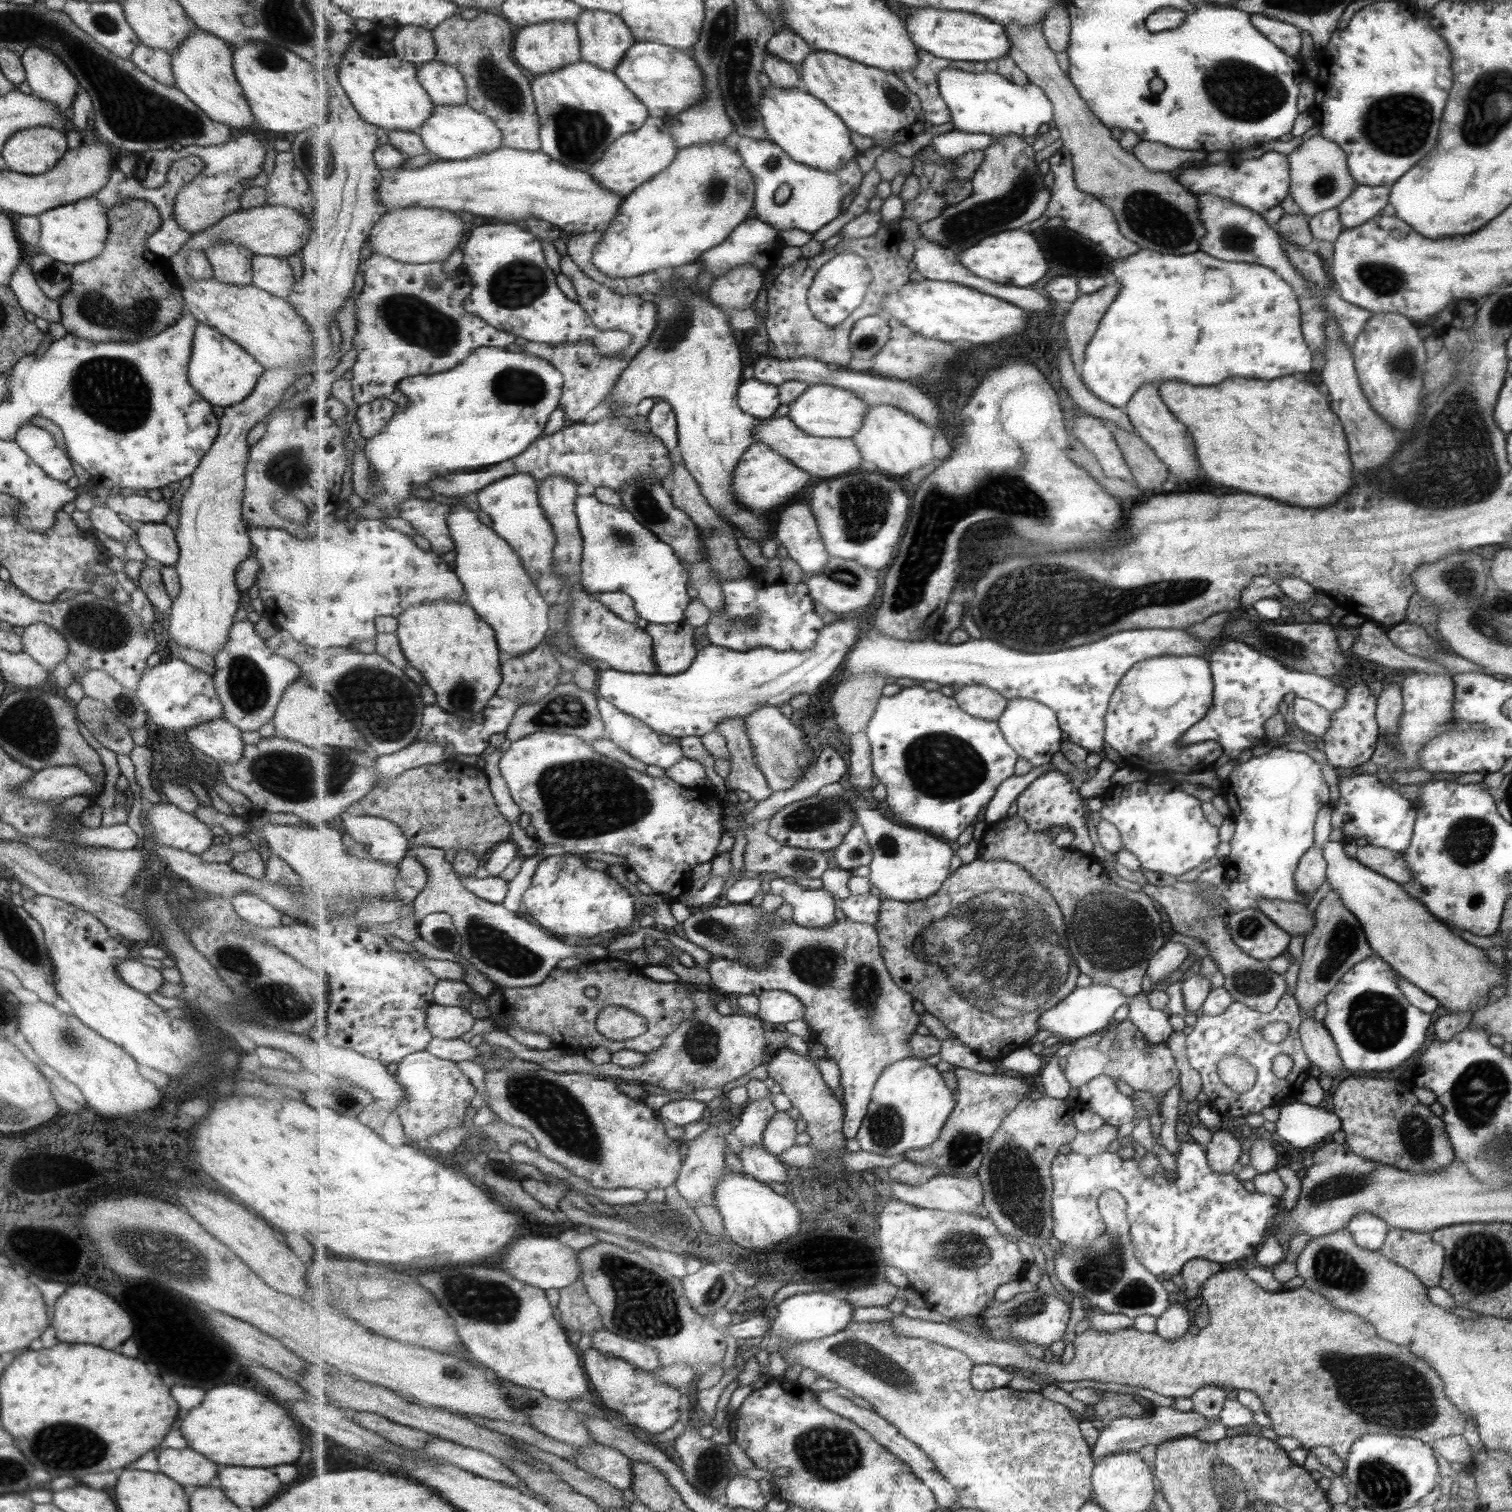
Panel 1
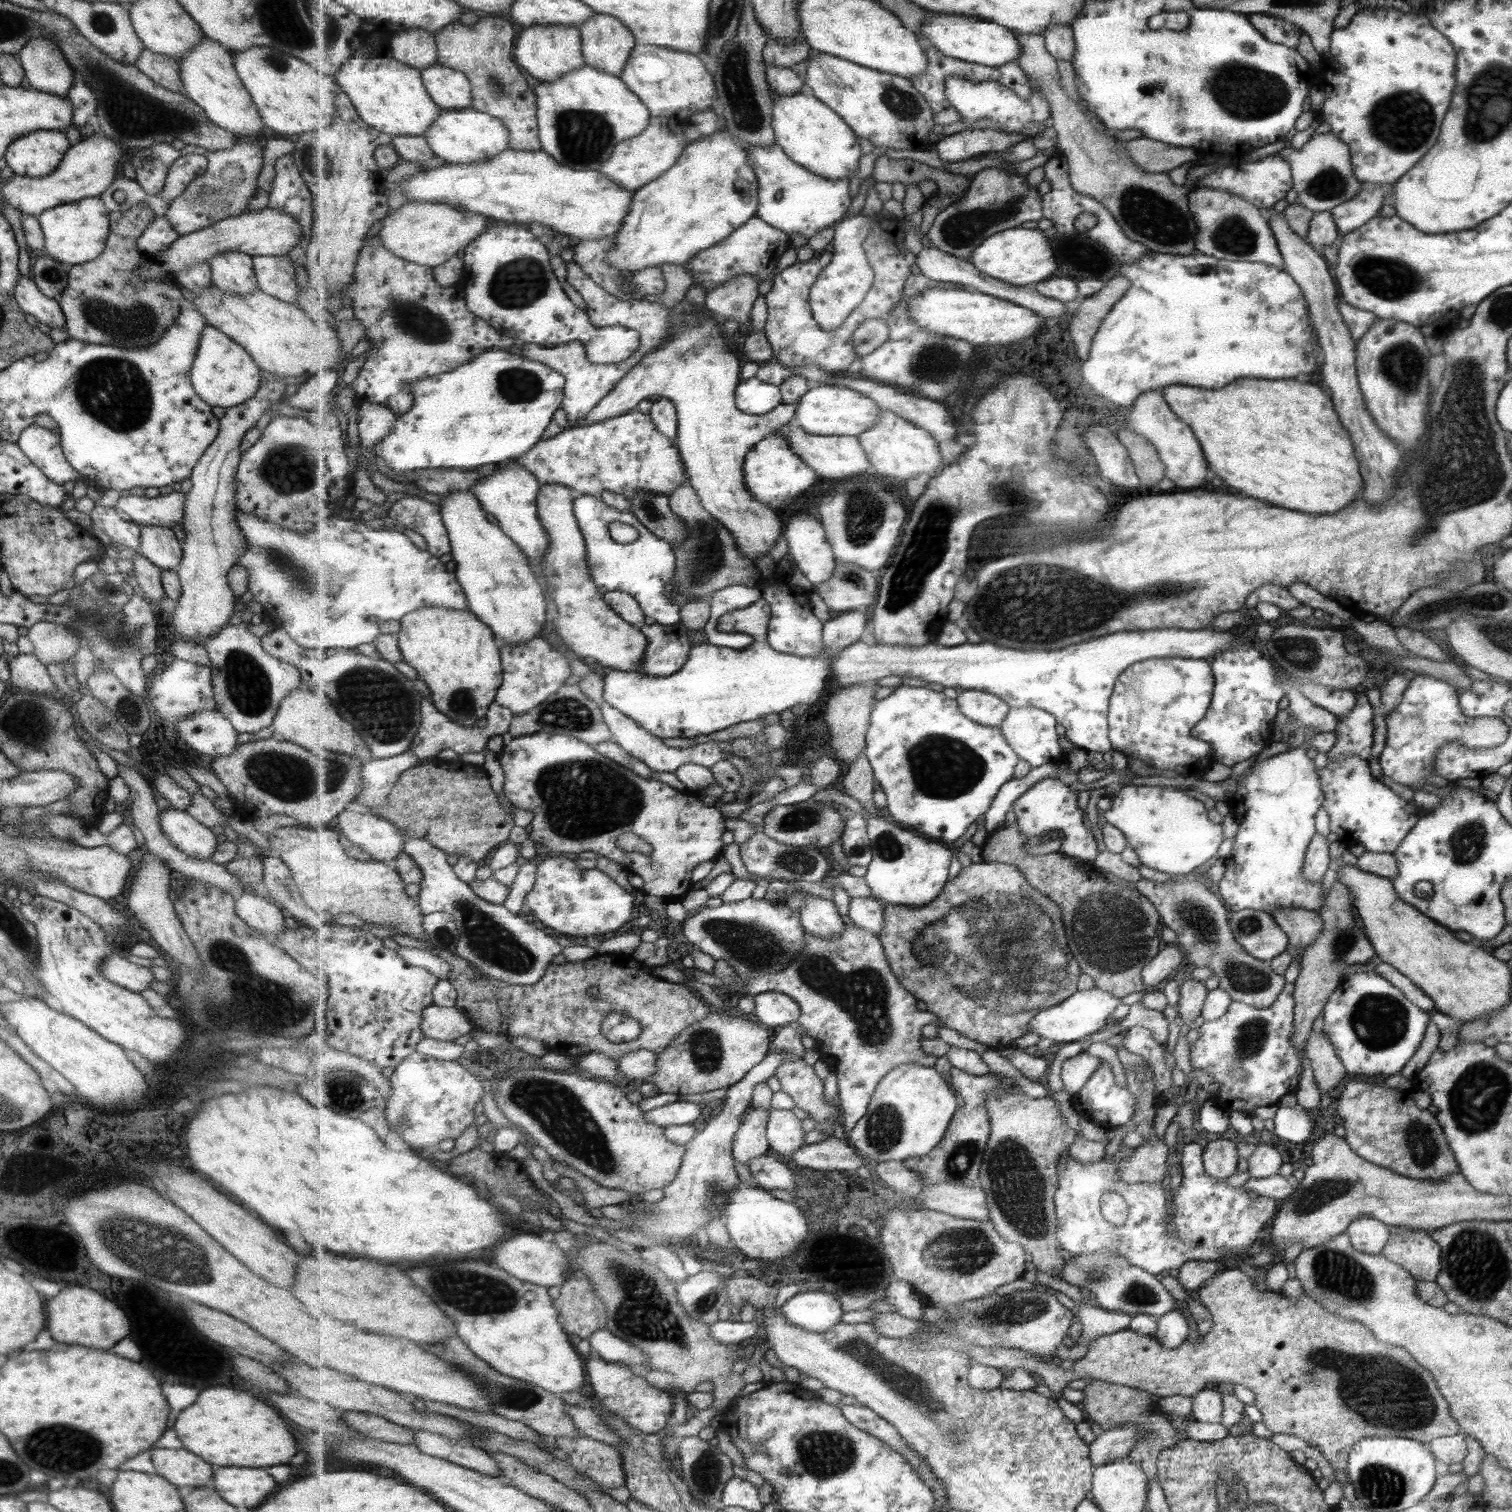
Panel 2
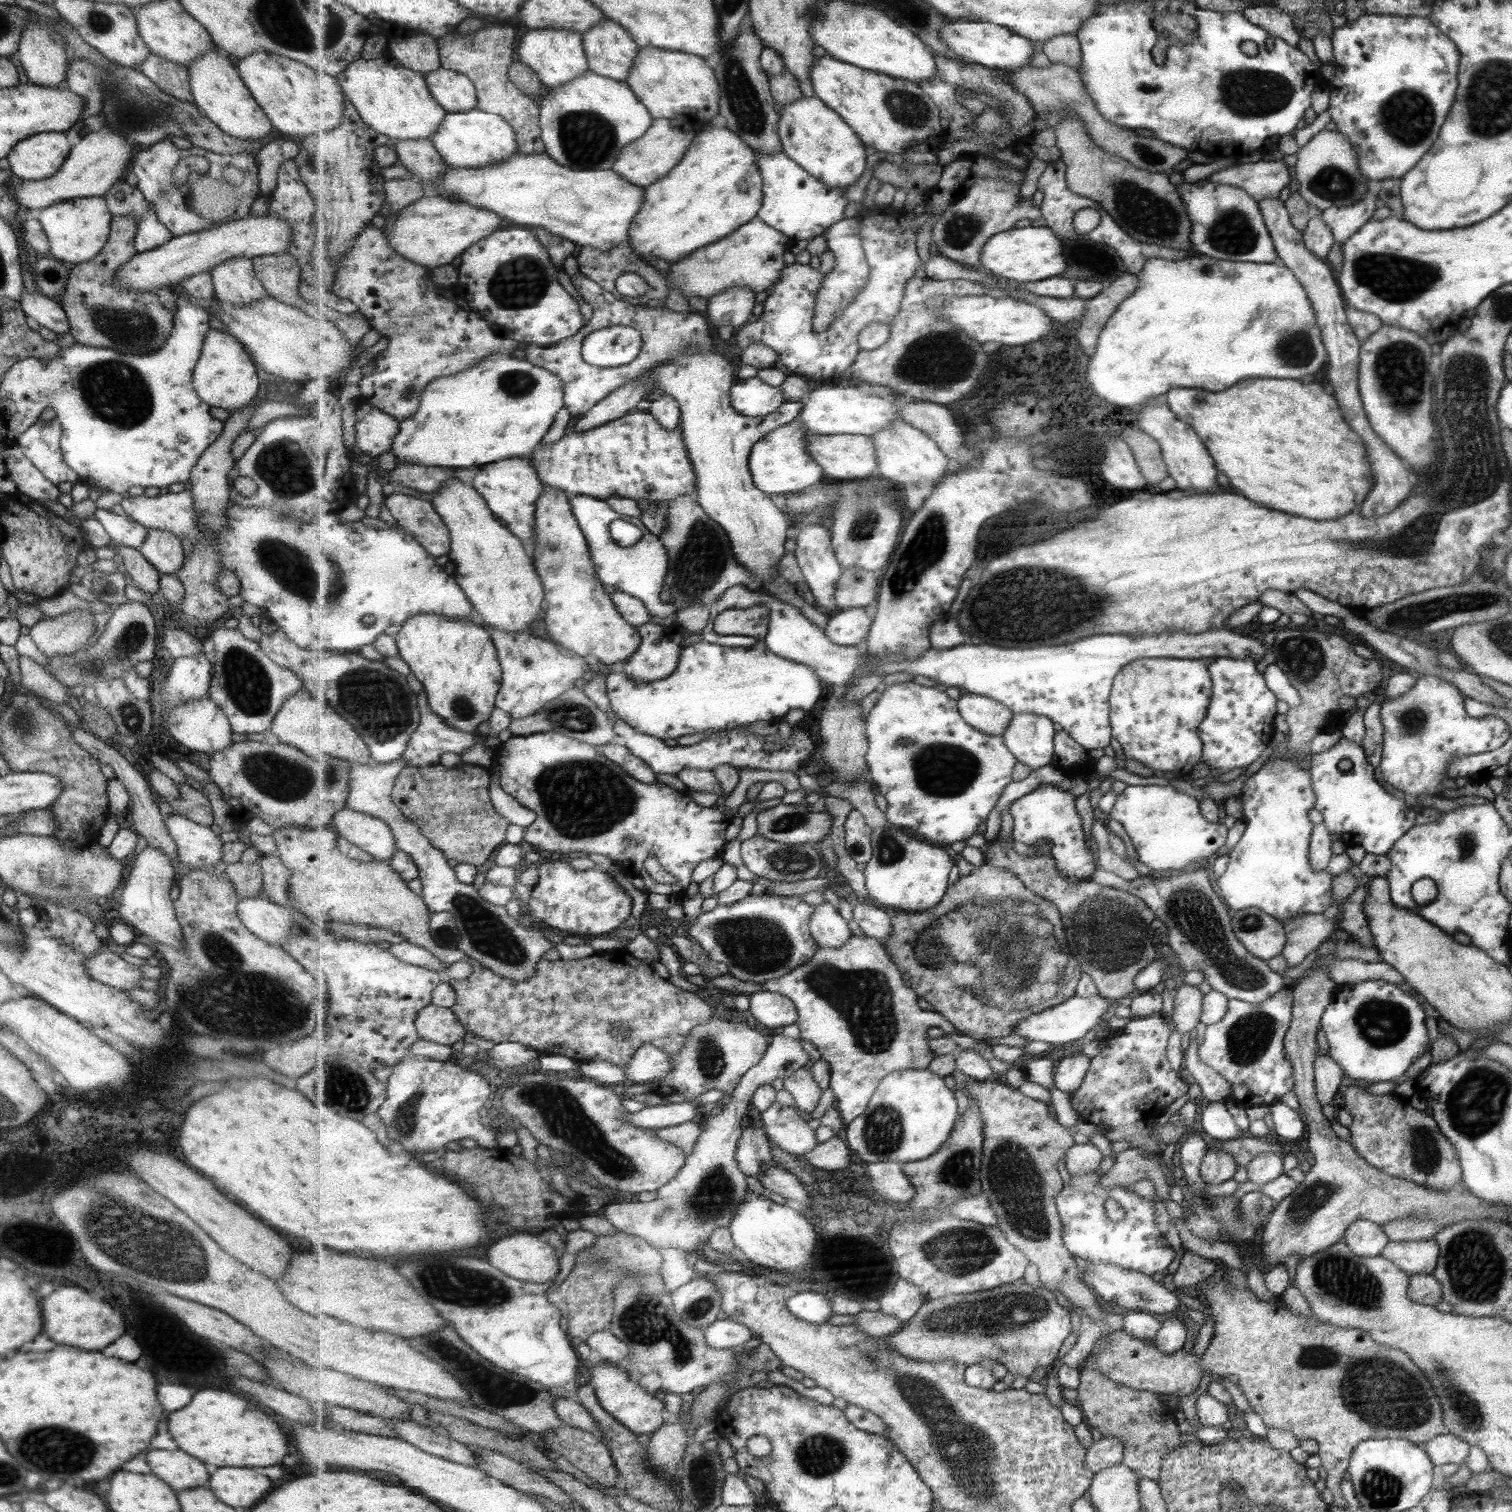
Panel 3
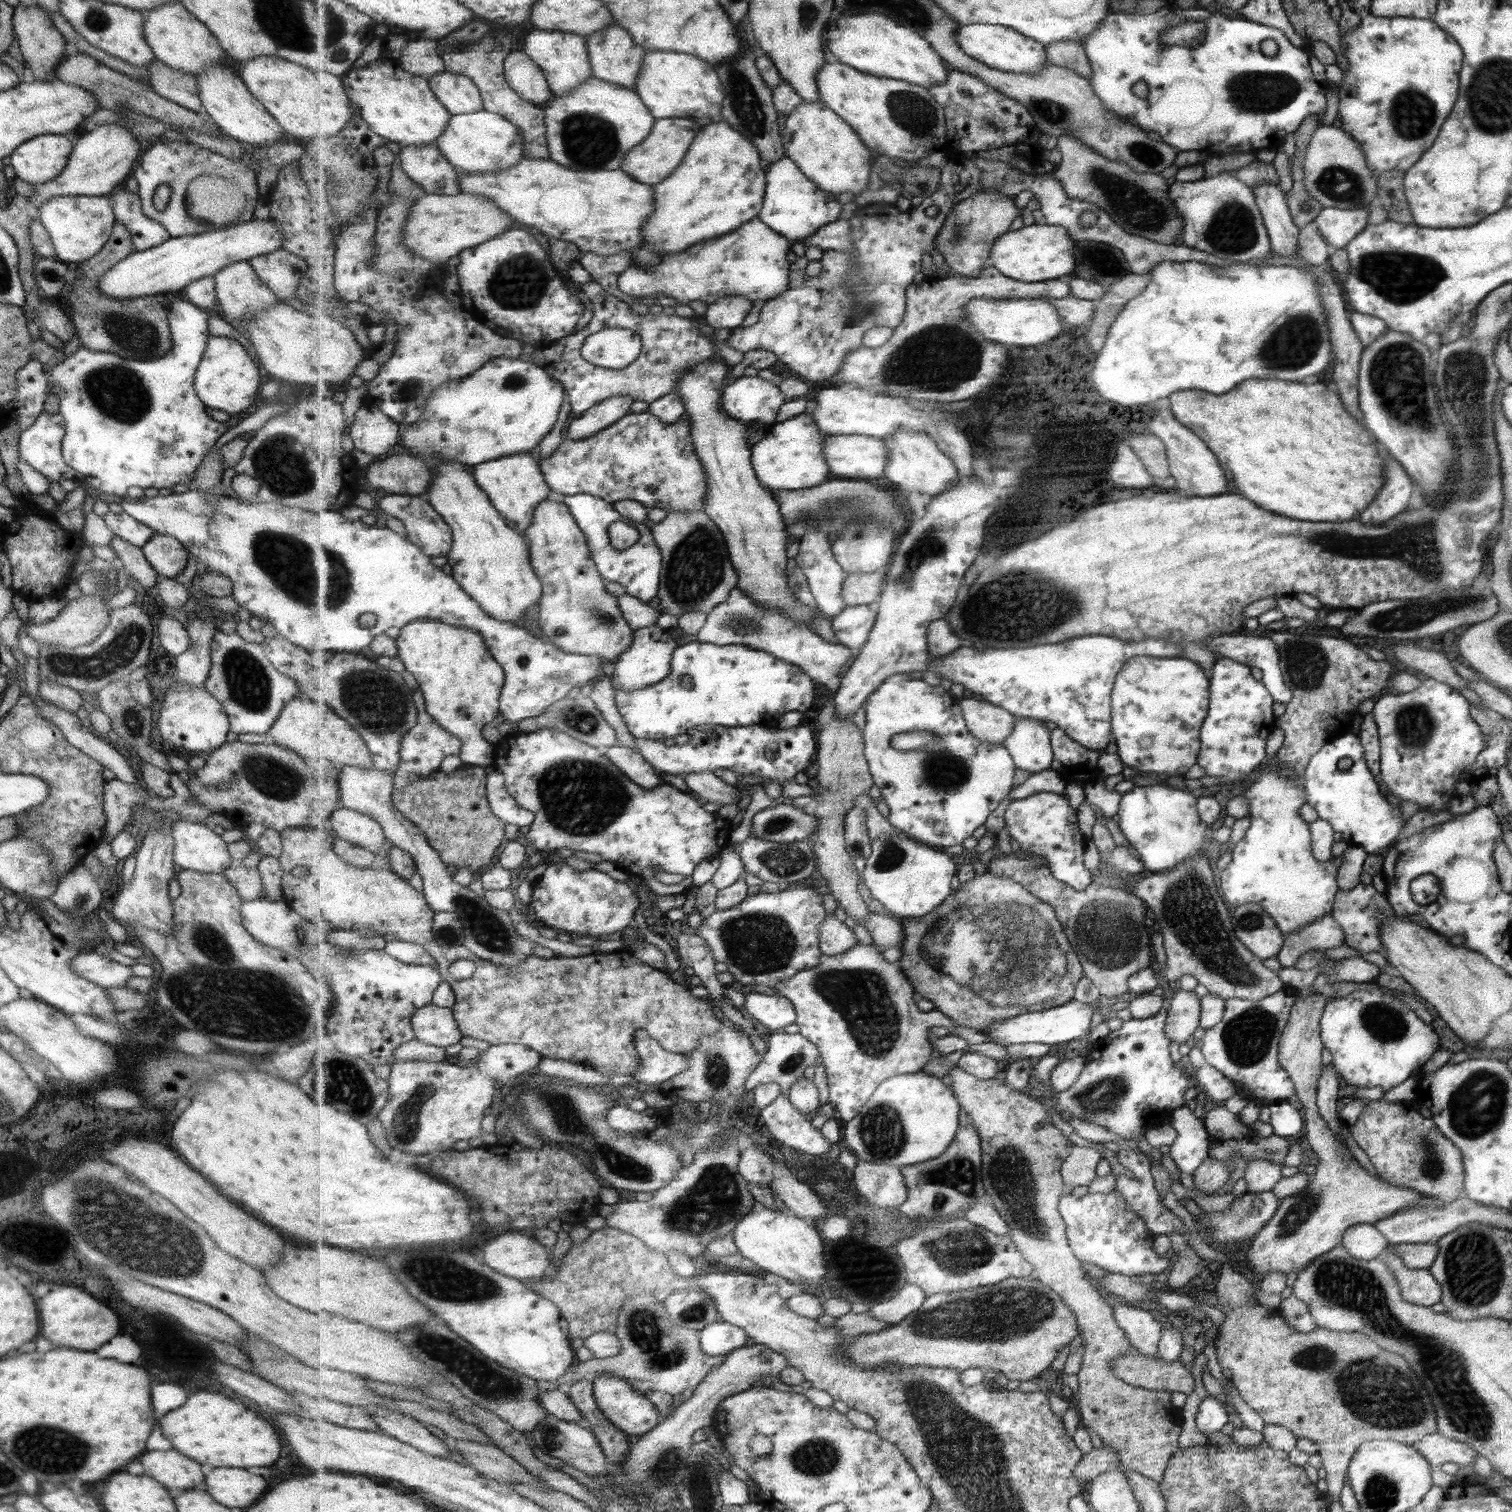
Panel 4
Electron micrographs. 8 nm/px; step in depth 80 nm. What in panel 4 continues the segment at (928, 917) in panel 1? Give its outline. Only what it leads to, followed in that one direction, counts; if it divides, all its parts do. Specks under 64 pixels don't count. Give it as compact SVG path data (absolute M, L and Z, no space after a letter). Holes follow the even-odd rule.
M986 870L982 875L976 876L967 884L961 884L951 896L934 912L926 914L923 918L899 919L902 927L906 930L906 939L901 946L902 957L899 960L901 970L914 987L918 997L923 996L935 1004L935 1008L944 1012L951 1020L957 1022L962 1027L975 1028L983 1030L991 1021L1002 1021L1006 1018L1013 1018L1020 1014L1030 1012L1039 1012L1053 1007L1063 1006L1071 1002L1076 995L1076 989L1079 982L1085 976L1085 970L1082 962L1071 948L1071 941L1066 935L1062 922L1059 922L1058 914L1054 906L1043 902L1037 898L1031 891L1025 890L1025 887L1012 878L999 878L998 874L992 870Z

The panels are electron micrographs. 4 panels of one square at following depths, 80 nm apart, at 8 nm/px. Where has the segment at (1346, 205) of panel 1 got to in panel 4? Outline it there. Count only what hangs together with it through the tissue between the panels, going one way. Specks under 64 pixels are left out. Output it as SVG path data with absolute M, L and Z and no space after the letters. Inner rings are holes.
M1322 207L1315 218L1317 233L1325 239L1331 250L1347 247L1356 236L1367 227L1369 209L1339 210L1338 208Z

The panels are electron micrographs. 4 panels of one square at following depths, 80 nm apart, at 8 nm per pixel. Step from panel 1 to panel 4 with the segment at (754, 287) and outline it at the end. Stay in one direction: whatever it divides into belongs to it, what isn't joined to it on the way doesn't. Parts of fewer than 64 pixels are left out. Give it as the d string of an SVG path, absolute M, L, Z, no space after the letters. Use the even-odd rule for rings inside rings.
M723 297L708 306L703 315L705 322L713 329L736 329L749 316L753 303L745 297Z

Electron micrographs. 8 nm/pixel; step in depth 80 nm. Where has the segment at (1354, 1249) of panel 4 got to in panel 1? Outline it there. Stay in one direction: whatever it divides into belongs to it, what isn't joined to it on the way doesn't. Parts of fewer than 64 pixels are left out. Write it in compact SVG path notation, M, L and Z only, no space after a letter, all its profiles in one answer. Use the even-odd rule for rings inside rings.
M1360 1213L1351 1218L1346 1230L1353 1236L1357 1246L1364 1250L1379 1252L1383 1241L1390 1231L1389 1224L1383 1222L1378 1216Z

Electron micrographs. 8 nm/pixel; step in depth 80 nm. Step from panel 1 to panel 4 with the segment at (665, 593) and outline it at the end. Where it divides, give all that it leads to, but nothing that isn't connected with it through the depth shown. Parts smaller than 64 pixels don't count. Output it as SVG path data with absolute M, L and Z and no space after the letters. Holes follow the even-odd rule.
M576 494L573 496L562 496L562 501L569 507L571 514L578 521L580 529L586 534L590 551L599 572L603 578L611 582L619 582L627 594L642 599L643 602L651 602L655 596L658 596L660 585L660 574L662 573L662 550L659 550L654 539L653 529L647 523L636 524L632 522L640 532L640 539L627 550L617 550L612 547L609 536L611 524L618 520L626 520L625 517L615 510L613 503L603 500L601 497L592 494Z

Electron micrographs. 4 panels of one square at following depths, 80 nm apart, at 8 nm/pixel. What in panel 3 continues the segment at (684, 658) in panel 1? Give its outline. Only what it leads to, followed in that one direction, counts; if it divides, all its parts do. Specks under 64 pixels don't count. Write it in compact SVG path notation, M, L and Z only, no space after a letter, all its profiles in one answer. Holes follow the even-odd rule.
M676 622L670 626L647 623L637 629L642 635L642 644L634 656L624 662L624 673L636 682L655 682L671 676L677 670L680 654L685 650L682 627Z

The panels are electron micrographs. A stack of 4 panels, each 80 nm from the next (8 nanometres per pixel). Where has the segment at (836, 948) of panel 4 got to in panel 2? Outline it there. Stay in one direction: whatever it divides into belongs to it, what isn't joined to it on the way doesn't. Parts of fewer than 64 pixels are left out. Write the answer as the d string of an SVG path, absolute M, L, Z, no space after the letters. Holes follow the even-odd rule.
M809 894L803 907L800 907L799 910L801 911L802 921L806 931L813 936L818 936L819 938L837 938L846 929L845 920L837 912L837 906L835 906L833 899L823 899Z

